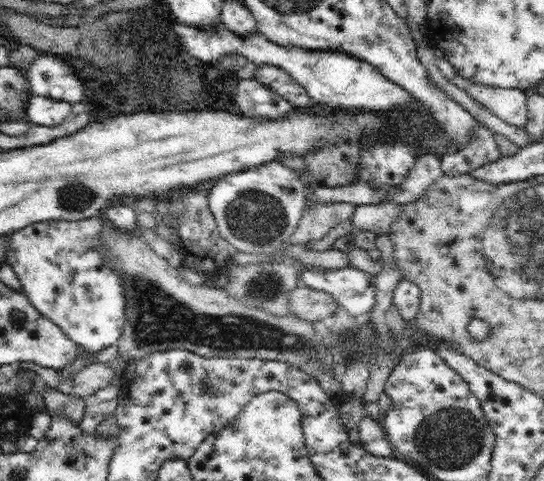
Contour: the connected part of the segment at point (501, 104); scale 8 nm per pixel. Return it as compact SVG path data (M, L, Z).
M429 45L434 51L436 62L441 74L453 85L466 91L474 100L488 106L494 115L510 125L524 128L527 121L527 95L522 89L503 89L502 87L483 87L472 81L467 81L463 75L456 72L445 59L444 53Z

